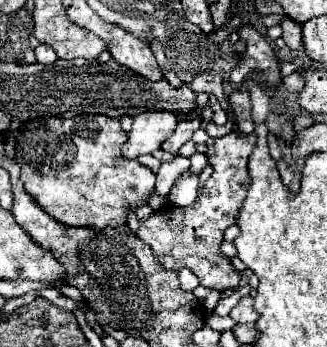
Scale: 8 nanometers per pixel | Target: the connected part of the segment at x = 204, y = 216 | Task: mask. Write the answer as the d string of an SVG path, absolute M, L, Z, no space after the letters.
M230 132L222 138L210 138L206 142L206 158L212 166L212 176L198 190L198 198L194 200L194 204L186 208L164 208L140 220L136 234L152 248L154 256L166 270L190 268L198 276L202 286L216 288L220 292L236 288L240 284L240 272L236 272L230 264L230 258L220 252L220 244L224 240L224 230L236 224L238 212L246 198L246 188L250 184L246 164L250 152L254 150L254 144L256 136L242 132Z

